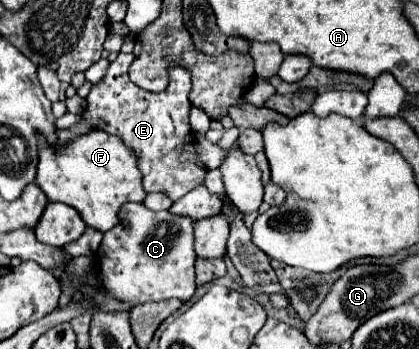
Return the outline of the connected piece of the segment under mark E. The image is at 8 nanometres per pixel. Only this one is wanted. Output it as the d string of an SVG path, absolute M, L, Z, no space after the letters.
M118 53L118 57L110 63L104 79L92 85L92 91L86 97L82 119L70 129L58 131L58 137L64 141L64 145L92 129L102 129L120 137L138 155L138 165L144 173L144 189L148 193L166 193L172 201L178 201L194 187L204 185L204 177L208 173L208 169L198 159L194 145L186 145L192 135L188 121L192 107L188 101L190 73L188 69L172 67L168 89L162 93L150 93L130 81L128 69L132 61L132 53Z

